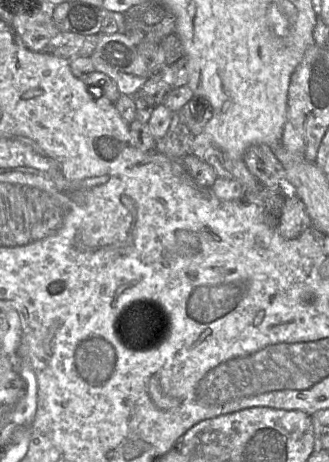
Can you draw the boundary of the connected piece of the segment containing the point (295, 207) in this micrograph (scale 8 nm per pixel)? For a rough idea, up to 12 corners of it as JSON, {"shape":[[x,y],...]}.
{"shape":[[289,190],[278,223],[284,239],[311,226],[304,202]]}

